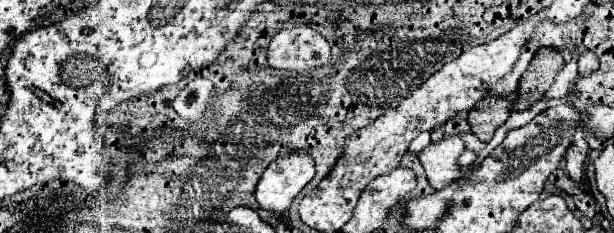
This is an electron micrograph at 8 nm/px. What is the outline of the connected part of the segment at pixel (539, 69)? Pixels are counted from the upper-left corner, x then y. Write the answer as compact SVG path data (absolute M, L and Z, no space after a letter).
M540 47L520 77L518 95L528 101L538 101L554 83L556 73L564 67L564 59L556 49Z

